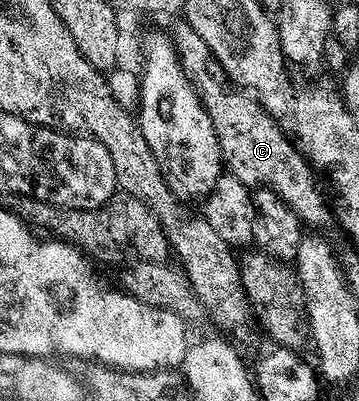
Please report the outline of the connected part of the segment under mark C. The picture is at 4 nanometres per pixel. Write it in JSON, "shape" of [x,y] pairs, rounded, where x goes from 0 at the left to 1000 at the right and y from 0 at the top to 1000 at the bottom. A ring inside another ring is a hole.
{"shape":[[[518,57],[501,60],[504,67],[490,82],[482,82],[487,125],[499,130],[499,152],[510,172],[521,180],[521,192],[532,200],[532,214],[549,227],[571,277],[582,277],[582,297],[593,297],[593,327],[604,327],[604,347],[616,367],[616,387],[630,429],[646,431],[671,456],[694,466],[719,466],[727,471],[758,471],[822,534],[830,536],[847,564],[877,566],[905,536],[905,511],[891,476],[877,456],[869,414],[852,392],[833,377],[833,364],[791,332],[788,319],[766,304],[758,292],[735,277],[730,262],[710,249],[702,234],[674,224],[604,157],[593,127],[571,117],[571,97],[538,77],[538,67]]]}

